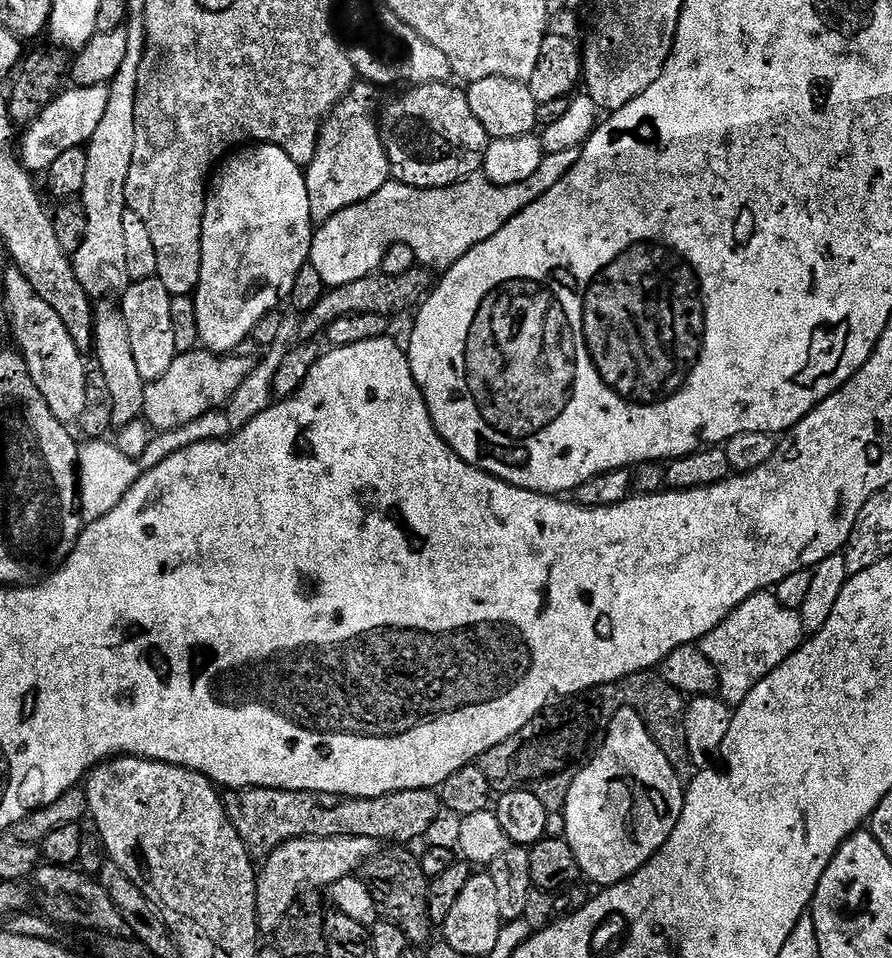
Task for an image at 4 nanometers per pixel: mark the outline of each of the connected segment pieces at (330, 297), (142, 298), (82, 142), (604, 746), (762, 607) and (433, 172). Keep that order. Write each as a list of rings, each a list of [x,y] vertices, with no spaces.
[[[423,266],[411,268],[401,276],[386,276],[373,274],[366,278],[348,280],[346,286],[327,289],[324,297],[312,308],[312,313],[304,316],[304,325],[301,328],[301,337],[316,338],[323,333],[338,318],[357,316],[358,314],[374,314],[385,318],[392,315],[400,316],[403,312],[411,313],[427,297],[434,287],[434,276],[429,269]]]
[[[159,278],[129,283],[128,287],[123,289],[123,296],[124,301],[119,301],[118,307],[124,314],[126,326],[129,327],[131,349],[138,372],[145,382],[162,378],[162,374],[170,370],[174,358],[178,355],[176,320],[172,317],[174,297],[168,293],[166,286],[162,286]]]
[[[109,85],[90,86],[89,88],[77,88],[75,86],[61,91],[52,103],[46,106],[46,110],[42,110],[42,114],[37,116],[31,124],[27,125],[24,141],[19,141],[18,155],[25,168],[33,174],[47,173],[48,167],[51,166],[56,159],[62,154],[66,154],[66,150],[74,150],[75,148],[84,148],[88,140],[94,134],[94,130],[98,130],[98,126],[102,123],[102,117],[106,114],[106,102],[110,102],[110,94],[108,93]]]
[[[621,706],[616,713],[611,713],[610,719],[606,724],[606,731],[602,737],[600,749],[596,751],[596,757],[593,758],[586,767],[578,774],[578,778],[574,778],[574,782],[568,791],[568,797],[562,809],[566,818],[566,839],[568,844],[574,850],[574,858],[578,858],[578,866],[581,873],[585,877],[588,876],[594,883],[600,884],[596,886],[611,886],[620,884],[633,876],[646,862],[650,862],[650,858],[654,858],[654,854],[658,854],[662,850],[662,846],[670,838],[670,834],[674,834],[674,826],[678,826],[678,818],[682,818],[682,810],[684,809],[684,793],[685,785],[680,785],[680,780],[676,777],[678,772],[677,765],[670,762],[670,758],[658,746],[658,742],[648,733],[648,728],[644,725],[644,720],[640,717],[639,712],[632,706]]]
[[[771,591],[756,592],[738,605],[710,634],[706,634],[702,647],[706,658],[720,676],[719,699],[729,706],[738,706],[786,658],[790,658],[804,643],[806,633],[799,611],[782,606]]]
[[[431,83],[421,84],[419,86],[409,87],[409,92],[405,94],[401,100],[392,100],[384,108],[384,113],[379,113],[378,124],[380,129],[380,138],[384,142],[384,147],[388,150],[388,167],[390,176],[393,181],[405,184],[411,188],[449,188],[452,184],[461,183],[469,178],[475,177],[477,173],[484,167],[484,149],[490,143],[488,131],[482,126],[482,122],[478,122],[478,118],[474,118],[474,114],[470,110],[470,102],[468,101],[467,91],[452,88],[451,83]]]

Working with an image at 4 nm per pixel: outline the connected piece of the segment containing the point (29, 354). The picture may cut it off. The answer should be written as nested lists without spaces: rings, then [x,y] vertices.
[[[15,266],[9,267],[9,272],[4,276],[4,300],[8,303],[6,311],[10,317],[11,331],[16,331],[20,339],[19,351],[28,363],[38,390],[42,390],[42,398],[46,398],[50,410],[54,410],[54,418],[66,425],[75,425],[86,407],[88,372],[84,368],[85,357],[74,338],[70,338],[66,322],[58,318],[58,310],[54,310],[54,306],[47,304],[36,293],[34,286],[30,286],[28,279]]]

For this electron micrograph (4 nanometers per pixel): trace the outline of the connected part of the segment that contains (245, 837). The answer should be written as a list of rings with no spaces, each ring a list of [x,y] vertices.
[[[241,788],[232,790],[223,797],[224,808],[228,812],[230,822],[238,830],[242,842],[253,854],[267,854],[275,850],[279,844],[291,840],[300,840],[303,836],[310,838],[330,838],[331,836],[357,836],[358,838],[374,838],[377,842],[389,840],[392,846],[408,846],[411,840],[420,840],[436,824],[442,813],[440,797],[433,789],[415,788],[391,792],[385,796],[374,798],[345,798],[339,807],[329,810],[319,805],[317,793],[291,792],[285,788]]]

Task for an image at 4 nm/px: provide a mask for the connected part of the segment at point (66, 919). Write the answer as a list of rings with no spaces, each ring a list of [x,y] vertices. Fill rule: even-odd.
[[[45,863],[36,869],[34,881],[40,887],[40,896],[44,899],[43,915],[57,925],[69,924],[72,928],[93,928],[100,936],[119,936],[122,939],[133,937],[126,918],[114,906],[110,894],[100,884],[99,879],[72,866]]]

